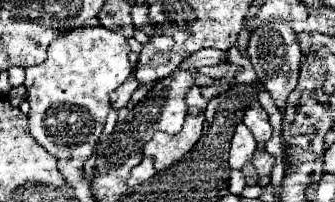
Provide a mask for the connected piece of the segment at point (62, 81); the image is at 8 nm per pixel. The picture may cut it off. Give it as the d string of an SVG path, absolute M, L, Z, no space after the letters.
M104 26L74 28L48 46L46 62L26 68L26 100L30 104L28 124L32 138L58 158L58 168L76 184L86 158L94 152L110 110L110 94L130 74L130 46L122 32Z

